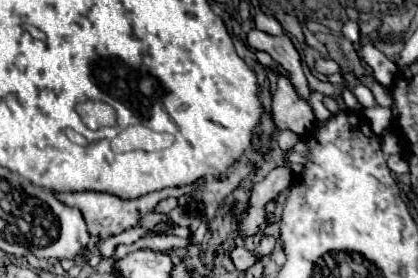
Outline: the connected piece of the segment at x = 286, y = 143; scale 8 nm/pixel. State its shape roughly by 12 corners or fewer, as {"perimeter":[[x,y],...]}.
{"perimeter":[[281,130],[277,142],[283,152],[299,142],[291,130]]}

